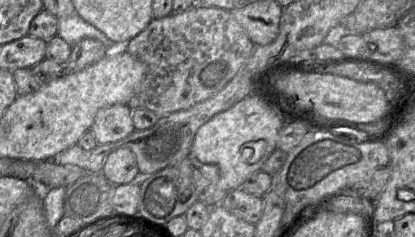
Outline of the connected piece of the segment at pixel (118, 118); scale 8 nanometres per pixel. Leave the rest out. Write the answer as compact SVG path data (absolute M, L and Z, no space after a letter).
M125 104L99 110L90 129L99 145L122 140L134 130L132 110Z

